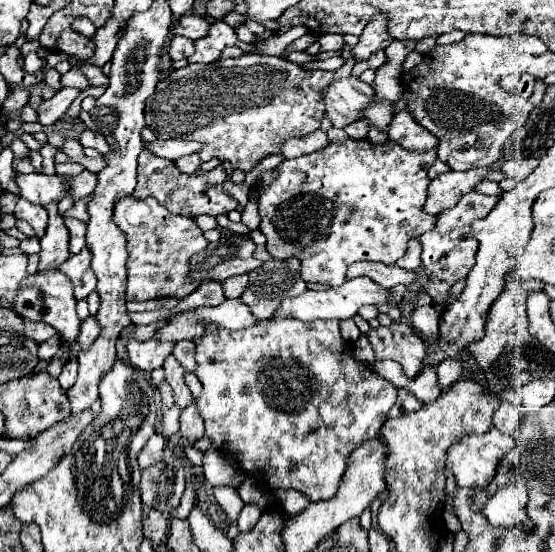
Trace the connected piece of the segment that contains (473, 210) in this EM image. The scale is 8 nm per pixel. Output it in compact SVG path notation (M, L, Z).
M471 191L471 193L463 195L455 207L439 213L437 225L433 231L427 231L417 237L423 243L421 261L429 273L429 283L425 283L425 289L431 295L433 303L449 305L447 295L449 295L451 285L459 279L465 279L465 275L471 271L471 265L475 265L475 249L479 249L479 247L471 235L471 223L477 219L483 219L493 209L495 201L499 201L499 197L481 195L481 193Z

